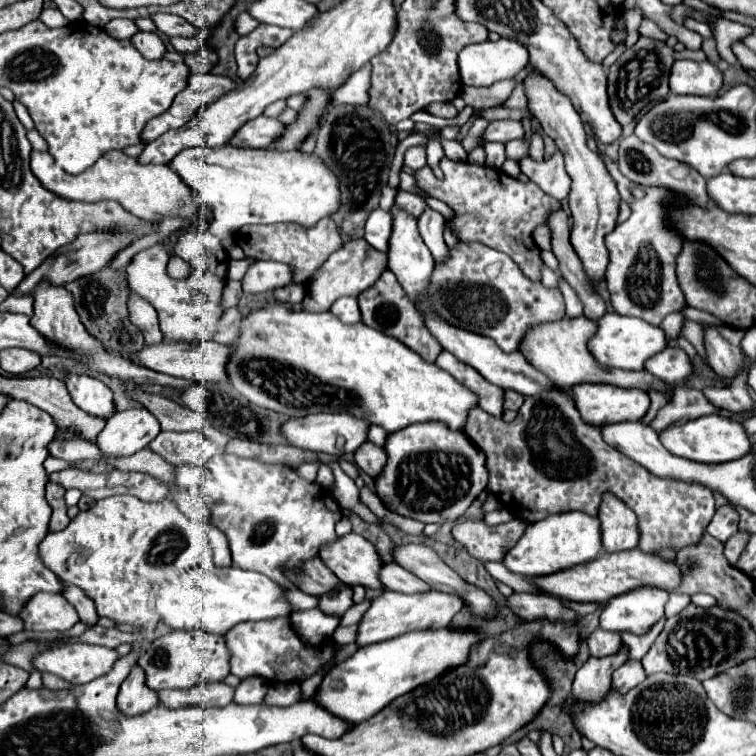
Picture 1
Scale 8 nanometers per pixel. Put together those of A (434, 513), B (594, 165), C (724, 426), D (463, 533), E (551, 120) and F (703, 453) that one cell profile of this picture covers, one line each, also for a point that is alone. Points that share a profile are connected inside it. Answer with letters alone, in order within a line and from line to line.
A
B E
C F
D

